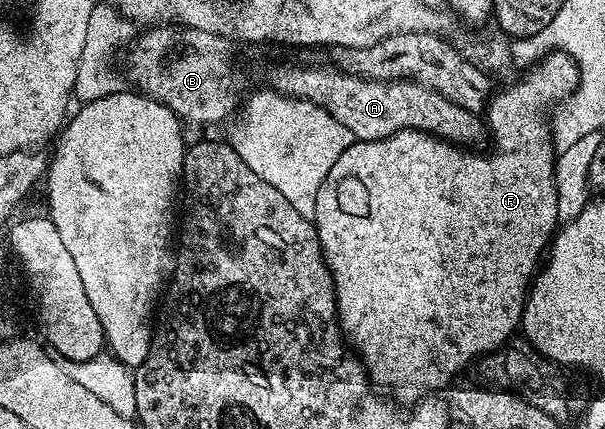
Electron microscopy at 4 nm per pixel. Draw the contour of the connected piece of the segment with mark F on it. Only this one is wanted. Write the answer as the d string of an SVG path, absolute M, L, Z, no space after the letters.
M550 52L550 54L543 57L538 64L532 64L530 68L526 69L522 74L519 74L519 77L515 80L515 84L509 85L508 88L501 89L500 92L498 89L498 91L492 95L485 109L485 124L486 127L490 129L489 136L495 139L495 145L492 146L491 152L464 150L460 145L452 144L450 140L441 140L429 135L427 132L418 132L412 128L402 128L397 134L393 134L389 138L381 138L380 140L355 140L343 151L341 158L337 158L337 162L333 162L333 167L329 170L329 174L325 174L325 182L321 182L321 190L317 190L317 206L315 207L313 223L319 235L319 245L323 251L323 257L329 266L331 277L335 280L335 299L339 306L339 327L343 329L344 337L353 345L354 351L361 357L363 367L366 368L367 375L370 376L372 385L378 386L380 389L396 388L397 391L404 392L407 396L415 396L411 398L422 398L428 394L434 393L436 390L443 390L439 388L445 387L444 389L446 389L448 385L452 383L450 380L453 379L474 356L476 356L476 358L482 358L490 353L497 352L516 335L517 329L520 327L523 319L523 306L527 302L529 285L532 283L533 277L537 272L537 265L540 263L545 249L550 245L557 231L557 225L560 223L559 211L557 210L557 198L559 195L557 194L557 186L555 185L555 157L557 153L555 144L551 140L551 125L549 123L548 113L560 102L566 100L578 85L579 68L575 65L575 59L564 52Z

